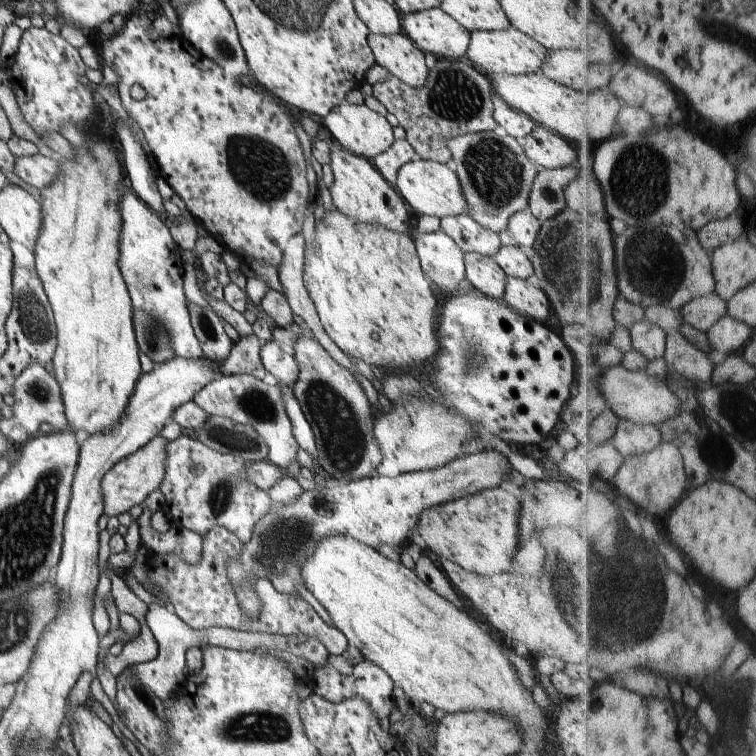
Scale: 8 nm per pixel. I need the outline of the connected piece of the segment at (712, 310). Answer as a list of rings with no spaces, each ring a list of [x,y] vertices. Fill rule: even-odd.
[[[718,292],[698,297],[684,308],[688,323],[710,332],[726,315],[730,315],[731,302]]]

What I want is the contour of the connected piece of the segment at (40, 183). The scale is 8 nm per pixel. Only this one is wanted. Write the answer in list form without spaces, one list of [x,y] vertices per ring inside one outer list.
[[[38,152],[33,155],[15,157],[13,173],[19,176],[28,186],[32,185],[35,189],[40,191],[44,186],[49,185],[55,179],[55,176],[59,173],[59,164],[56,162],[56,156],[50,158]]]

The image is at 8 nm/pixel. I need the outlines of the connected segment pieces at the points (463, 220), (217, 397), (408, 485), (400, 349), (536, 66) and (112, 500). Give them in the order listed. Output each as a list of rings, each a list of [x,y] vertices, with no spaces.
[[[470,213],[442,217],[440,228],[463,253],[480,253],[494,257],[502,246],[498,233],[478,224]]]
[[[221,374],[203,386],[202,390],[194,395],[193,401],[208,415],[224,415],[235,423],[252,425],[258,439],[269,448],[266,460],[273,465],[286,469],[290,462],[297,461],[296,452],[299,444],[294,438],[278,385],[268,385],[249,374]]]
[[[489,449],[458,457],[443,467],[430,469],[429,471],[402,473],[394,478],[374,474],[358,480],[352,479],[346,483],[340,482],[339,486],[332,489],[322,486],[311,491],[304,490],[297,501],[291,504],[273,504],[270,512],[256,523],[251,539],[244,544],[239,558],[233,559],[227,564],[227,573],[235,588],[240,606],[243,608],[245,615],[250,616],[251,619],[255,619],[261,614],[261,600],[255,591],[255,580],[258,577],[267,578],[274,585],[274,588],[281,593],[299,596],[296,586],[303,584],[301,564],[313,553],[314,547],[321,538],[326,538],[332,534],[350,535],[376,550],[382,544],[389,544],[400,550],[409,542],[410,530],[416,526],[423,510],[486,489],[500,487],[504,480],[509,479],[511,468],[508,458],[495,449]]]
[[[325,209],[323,218],[321,220],[315,220],[315,232],[317,233],[314,238],[306,240],[305,242],[305,253],[303,261],[303,283],[305,284],[307,293],[314,303],[315,309],[317,310],[320,322],[325,328],[326,334],[332,338],[332,340],[340,347],[340,350],[343,350],[347,355],[353,356],[354,358],[360,358],[372,366],[380,366],[380,368],[386,368],[386,372],[394,372],[394,370],[404,370],[404,368],[414,368],[416,364],[422,364],[422,362],[428,362],[430,356],[434,356],[434,346],[436,346],[436,326],[438,326],[438,302],[434,297],[434,292],[432,292],[432,286],[430,286],[430,280],[427,278],[425,272],[422,270],[418,253],[412,239],[413,236],[409,233],[397,233],[393,230],[387,229],[385,226],[380,225],[360,225],[358,221],[352,221],[350,217],[347,217],[343,212],[340,212],[338,209]]]
[[[510,27],[501,31],[472,31],[466,58],[475,68],[484,70],[490,77],[492,75],[523,75],[537,73],[541,70],[549,50],[539,42]]]
[[[158,433],[147,445],[140,450],[119,460],[102,477],[101,487],[104,501],[104,513],[108,516],[118,516],[136,505],[142,504],[144,499],[159,488],[166,470],[167,440]]]

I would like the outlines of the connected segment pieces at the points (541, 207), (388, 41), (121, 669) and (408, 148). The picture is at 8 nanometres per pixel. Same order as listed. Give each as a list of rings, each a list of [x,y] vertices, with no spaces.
[[[574,164],[559,169],[539,168],[529,194],[528,208],[540,223],[568,208],[564,189],[578,174]]]
[[[404,32],[395,35],[369,33],[367,38],[376,64],[414,88],[421,87],[428,78],[429,68],[422,52]]]
[[[142,620],[139,623],[142,624],[142,630],[139,632],[140,638],[128,641],[119,655],[113,656],[108,653],[104,658],[108,670],[115,677],[124,673],[133,664],[154,660],[159,653],[157,640],[152,631],[150,632],[150,627],[146,626],[147,621]]]
[[[396,139],[388,150],[374,157],[372,163],[386,179],[386,182],[395,187],[398,171],[407,162],[418,158],[420,158],[419,154],[407,139]]]

